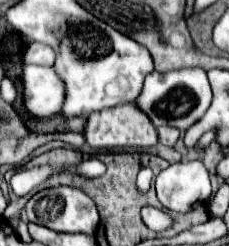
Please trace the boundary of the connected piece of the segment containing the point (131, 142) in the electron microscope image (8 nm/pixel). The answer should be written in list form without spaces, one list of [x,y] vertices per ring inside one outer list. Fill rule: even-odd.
[[[133,102],[89,114],[83,136],[85,136],[85,142],[97,150],[149,148],[149,146],[157,144],[157,128],[153,124],[149,124],[149,118],[145,118],[145,114],[141,114],[141,110],[137,110],[137,106],[133,106]]]

